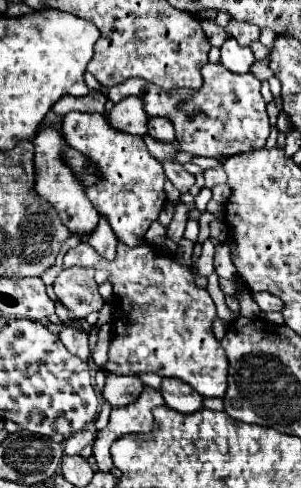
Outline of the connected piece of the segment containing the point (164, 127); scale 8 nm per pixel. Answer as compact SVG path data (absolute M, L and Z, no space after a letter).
M151 117L149 119L149 135L157 137L159 141L175 141L173 123L165 117Z

